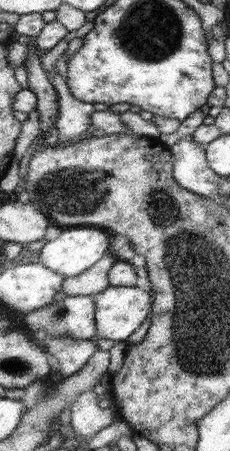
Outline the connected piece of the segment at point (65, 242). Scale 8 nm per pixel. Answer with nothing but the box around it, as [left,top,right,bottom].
[39,228,111,278]

